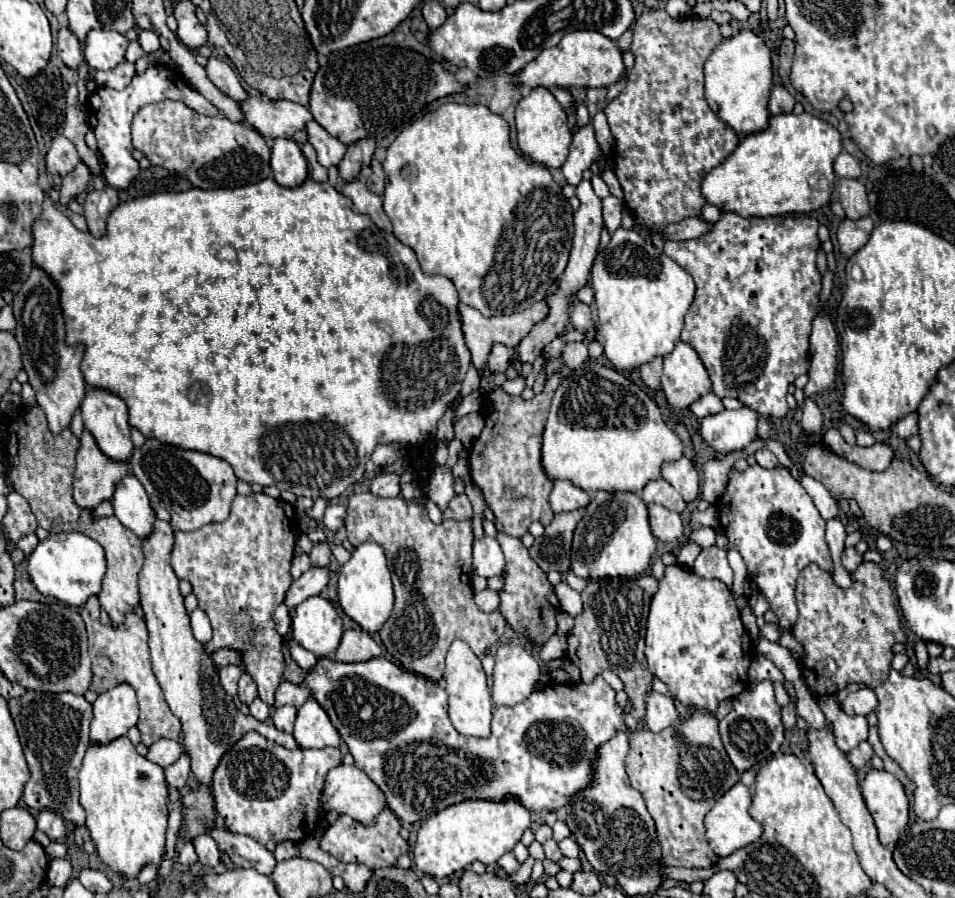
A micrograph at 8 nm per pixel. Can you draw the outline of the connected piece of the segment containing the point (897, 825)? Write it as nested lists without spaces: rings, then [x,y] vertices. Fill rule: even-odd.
[[[869,771],[861,783],[865,805],[875,821],[879,841],[887,847],[899,839],[909,821],[909,801],[903,785],[887,771]]]

